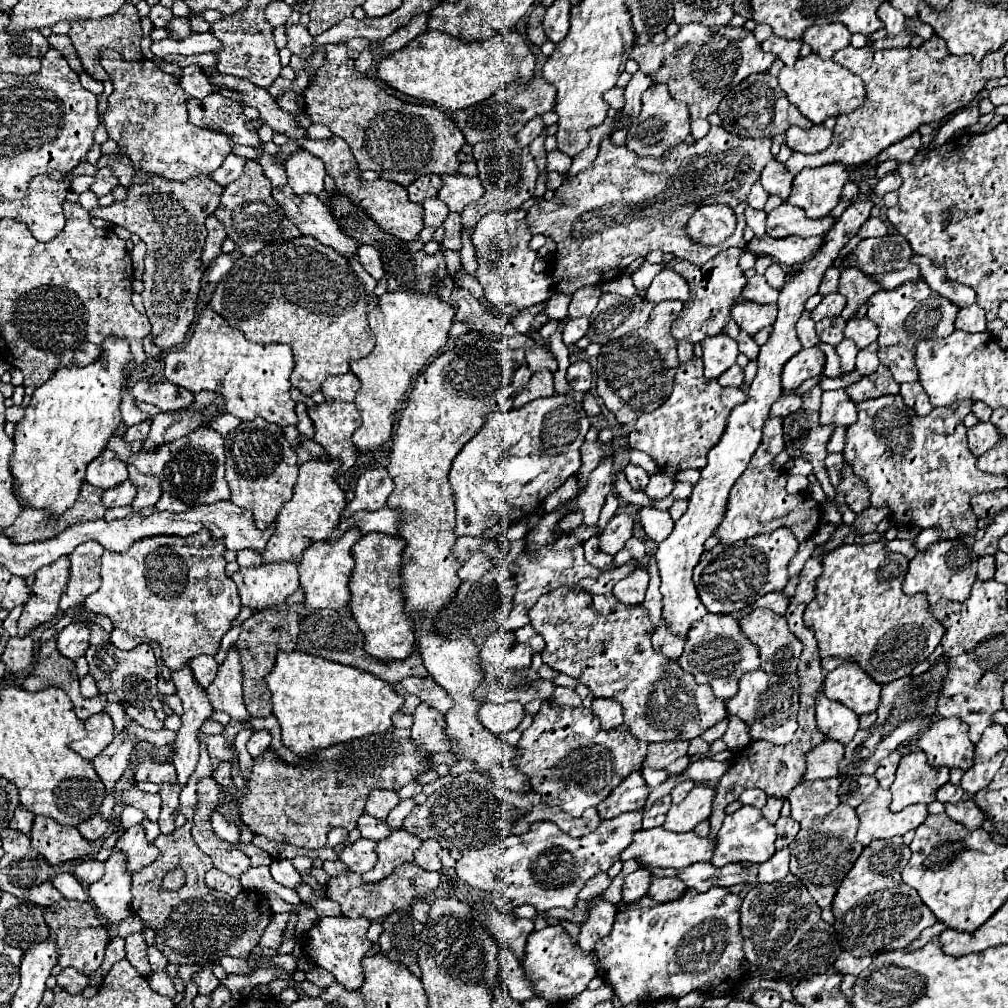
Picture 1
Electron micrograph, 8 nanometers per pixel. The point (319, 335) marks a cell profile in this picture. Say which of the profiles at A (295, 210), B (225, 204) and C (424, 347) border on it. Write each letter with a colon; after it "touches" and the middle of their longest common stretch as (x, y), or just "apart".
A: touches (324, 244)
B: touches (271, 242)
C: touches (374, 345)

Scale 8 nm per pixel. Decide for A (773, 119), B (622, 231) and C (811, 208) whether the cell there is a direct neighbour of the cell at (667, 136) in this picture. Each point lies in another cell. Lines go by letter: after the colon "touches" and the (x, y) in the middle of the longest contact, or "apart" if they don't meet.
A: apart
B: touches (651, 156)
C: apart

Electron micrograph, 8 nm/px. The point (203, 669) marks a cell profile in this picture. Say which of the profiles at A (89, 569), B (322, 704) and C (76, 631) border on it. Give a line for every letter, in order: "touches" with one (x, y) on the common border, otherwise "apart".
A: apart
B: apart
C: apart

